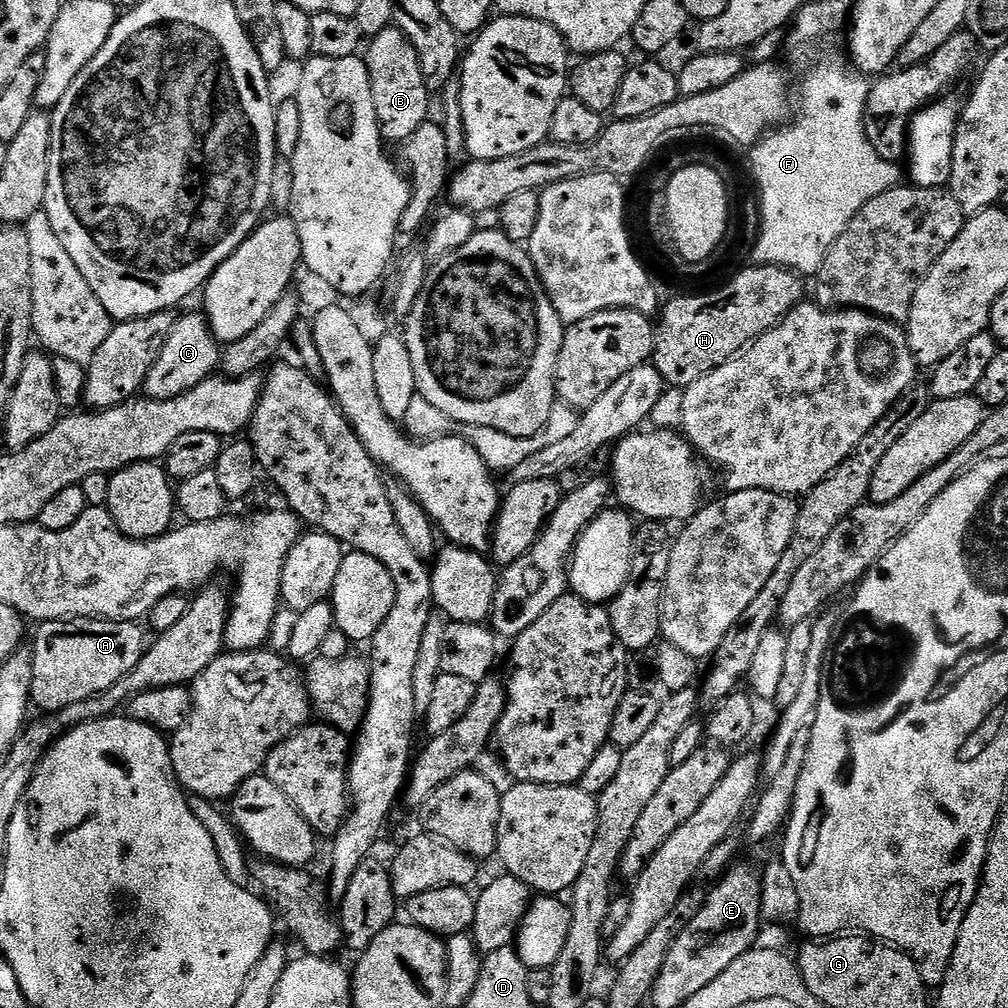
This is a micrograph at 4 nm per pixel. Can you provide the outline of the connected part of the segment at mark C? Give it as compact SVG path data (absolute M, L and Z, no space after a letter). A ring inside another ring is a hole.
M199 311L196 312L190 313L189 316L181 315L176 321L174 330L170 330L170 338L166 338L154 366L150 366L150 374L144 380L142 392L147 399L178 398L178 394L194 390L194 386L198 386L217 371L221 345L213 336L207 319Z

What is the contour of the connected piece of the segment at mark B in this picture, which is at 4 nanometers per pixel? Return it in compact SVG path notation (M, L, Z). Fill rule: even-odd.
M393 26L367 41L362 56L370 74L370 86L374 94L374 110L380 119L380 134L385 141L403 142L429 119L428 99L430 93L422 78L422 66L418 62L418 50L406 38L406 34Z

